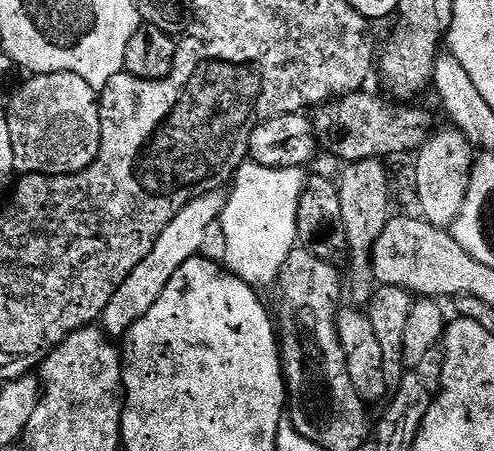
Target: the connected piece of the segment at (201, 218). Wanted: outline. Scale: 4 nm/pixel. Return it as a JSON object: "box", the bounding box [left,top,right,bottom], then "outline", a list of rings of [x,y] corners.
{"box":[101,191,227,339],"outline":[[[223,191],[201,195],[183,208],[177,219],[173,219],[173,223],[165,227],[165,231],[161,231],[161,239],[153,243],[153,251],[149,251],[149,255],[145,255],[145,259],[141,259],[141,263],[137,263],[137,267],[129,271],[129,279],[125,279],[125,283],[117,287],[117,295],[109,299],[101,318],[104,333],[115,339],[122,338],[129,331],[129,327],[133,327],[133,323],[137,323],[137,319],[141,319],[141,315],[145,315],[145,311],[149,311],[149,307],[153,307],[157,299],[161,299],[161,291],[169,287],[169,279],[177,275],[177,271],[186,261],[199,256],[201,235],[205,235],[205,227],[209,227],[209,223],[222,218],[226,202],[227,193]]]}

